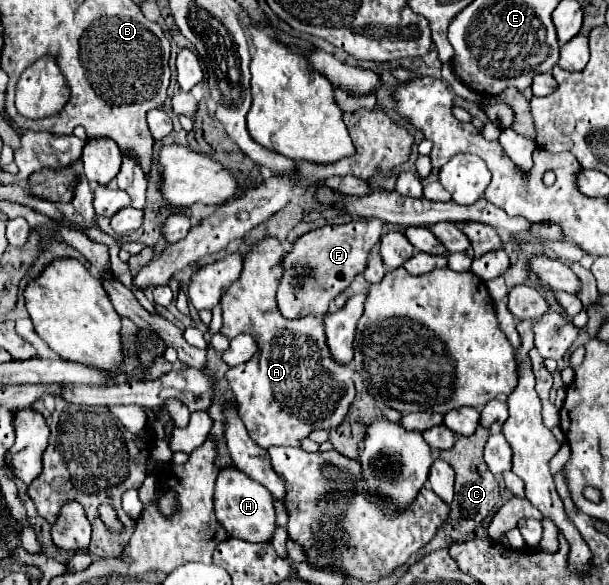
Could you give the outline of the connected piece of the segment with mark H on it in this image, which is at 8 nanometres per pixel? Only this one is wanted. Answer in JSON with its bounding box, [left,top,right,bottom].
[215,469,275,543]

